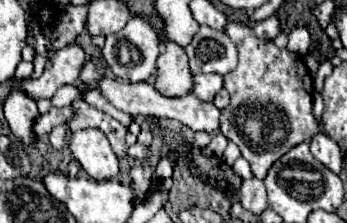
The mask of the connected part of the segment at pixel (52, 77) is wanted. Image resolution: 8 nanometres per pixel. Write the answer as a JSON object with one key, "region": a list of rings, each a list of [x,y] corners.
{"region":[[[76,42],[68,44],[50,56],[44,74],[38,80],[24,80],[16,84],[16,88],[28,92],[34,100],[52,98],[58,88],[76,82],[84,62],[86,62],[86,54],[82,46],[78,46]]]}

